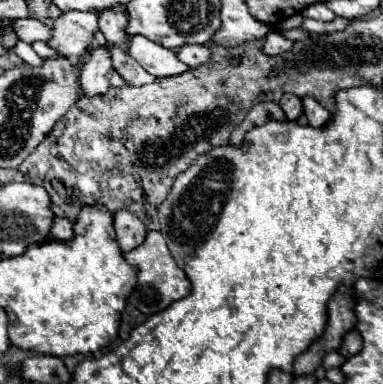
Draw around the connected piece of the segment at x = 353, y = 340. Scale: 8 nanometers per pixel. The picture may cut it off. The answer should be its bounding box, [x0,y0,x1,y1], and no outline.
[342,330,362,354]

